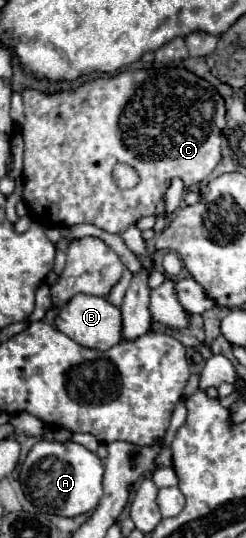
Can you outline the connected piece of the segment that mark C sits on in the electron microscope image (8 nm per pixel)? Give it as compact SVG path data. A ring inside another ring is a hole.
M162 67L162 69L140 69L140 71L124 71L118 73L114 77L106 77L106 79L96 79L96 81L88 81L84 83L80 89L76 91L64 91L64 93L56 93L56 95L44 95L40 91L24 91L22 93L24 99L24 113L26 113L26 121L22 125L22 137L24 137L24 203L28 205L30 217L38 223L44 223L48 227L72 227L72 225L80 225L80 223L90 223L96 225L98 229L104 229L108 233L120 235L124 233L130 225L134 225L140 217L148 217L156 213L156 205L158 201L164 197L166 185L170 179L178 177L184 181L186 187L198 185L202 183L212 171L214 167L220 163L220 143L222 143L222 129L226 125L224 119L224 99L218 95L218 91L204 79L196 77L194 73L180 69L180 67ZM116 163L126 163L130 167L134 167L140 175L140 181L136 187L132 189L120 189L114 179L112 179L112 169Z

